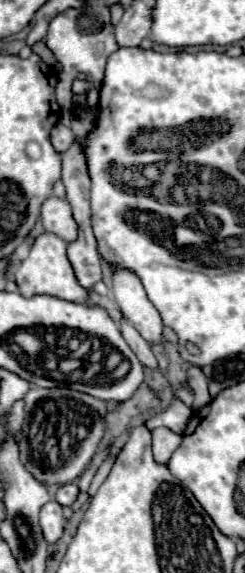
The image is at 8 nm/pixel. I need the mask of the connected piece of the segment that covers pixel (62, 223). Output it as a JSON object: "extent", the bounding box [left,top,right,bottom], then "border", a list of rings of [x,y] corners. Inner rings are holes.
{"extent":[41,197,77,243],"border":[[[49,197],[41,207],[41,221],[45,231],[59,235],[67,243],[71,243],[77,237],[77,223],[73,221],[71,207],[65,199]]]}

